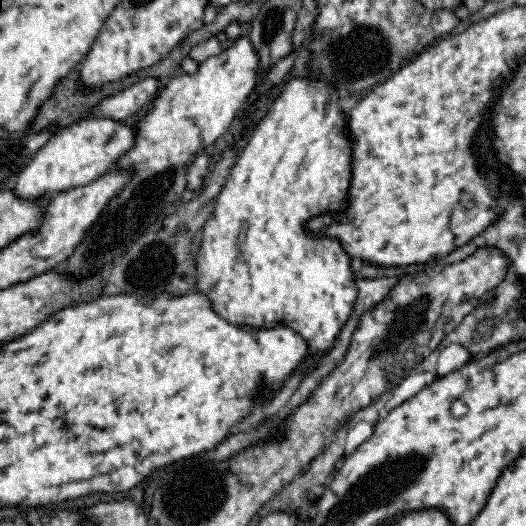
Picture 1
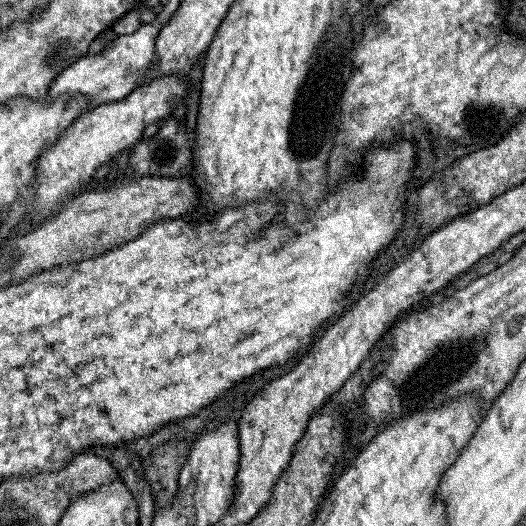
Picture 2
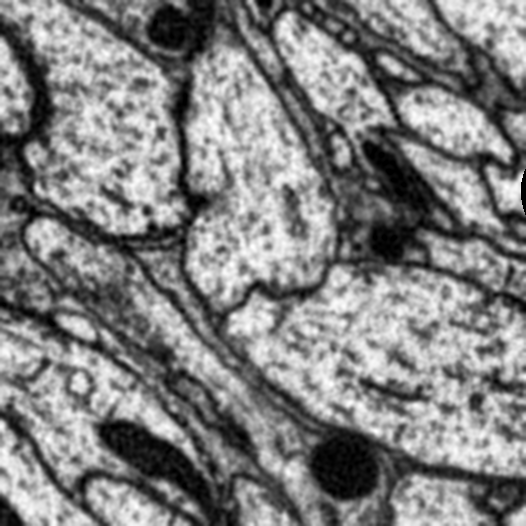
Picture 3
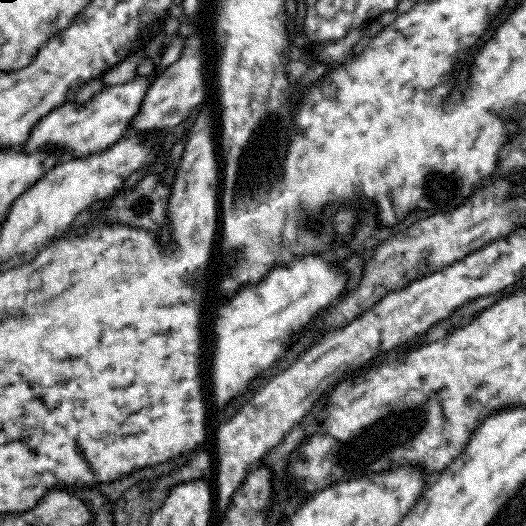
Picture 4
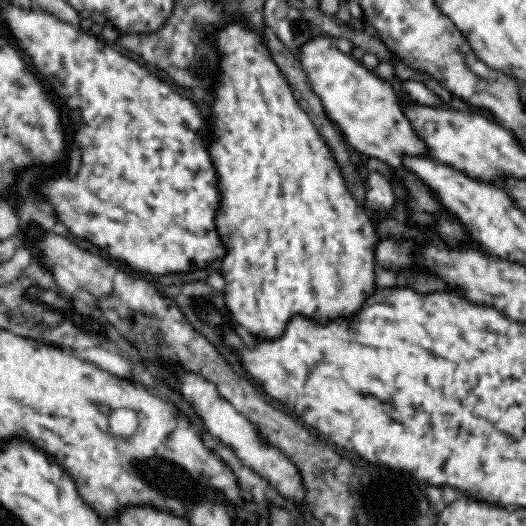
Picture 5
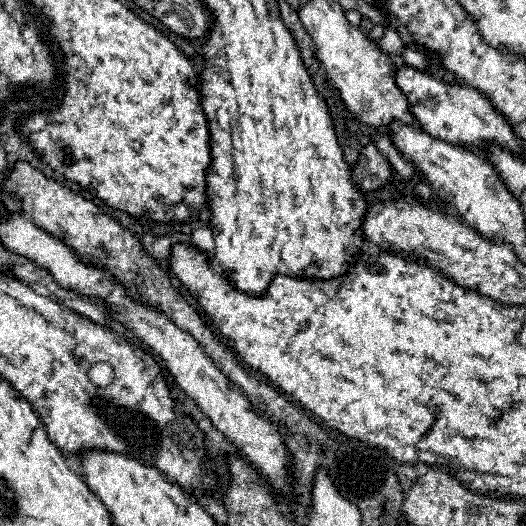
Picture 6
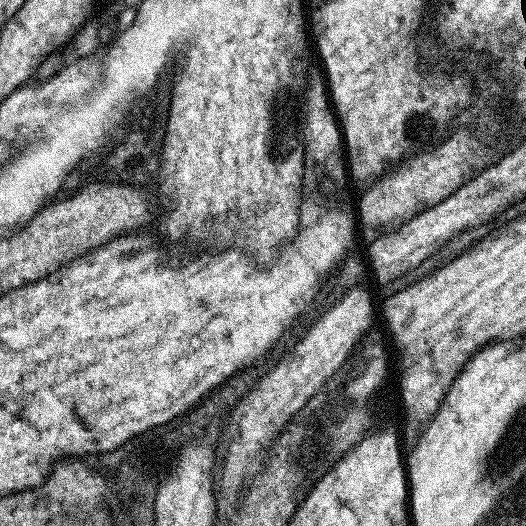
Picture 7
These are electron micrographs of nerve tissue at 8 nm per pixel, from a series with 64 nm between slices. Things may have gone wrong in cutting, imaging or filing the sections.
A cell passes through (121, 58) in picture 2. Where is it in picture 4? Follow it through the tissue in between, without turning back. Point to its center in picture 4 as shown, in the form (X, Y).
(84, 129)

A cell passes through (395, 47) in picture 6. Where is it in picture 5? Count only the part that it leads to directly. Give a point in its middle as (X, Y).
(385, 71)

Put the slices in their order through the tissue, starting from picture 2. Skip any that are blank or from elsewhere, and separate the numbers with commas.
2, 4, 7, 6, 5, 3, 1

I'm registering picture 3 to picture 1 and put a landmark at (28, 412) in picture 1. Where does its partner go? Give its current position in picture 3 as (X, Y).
(509, 385)

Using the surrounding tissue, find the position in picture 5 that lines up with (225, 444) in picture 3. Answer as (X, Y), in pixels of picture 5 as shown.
(270, 481)

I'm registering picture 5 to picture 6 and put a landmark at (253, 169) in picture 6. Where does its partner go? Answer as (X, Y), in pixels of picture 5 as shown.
(258, 206)

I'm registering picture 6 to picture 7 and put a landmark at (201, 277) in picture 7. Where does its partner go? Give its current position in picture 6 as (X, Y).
(311, 294)

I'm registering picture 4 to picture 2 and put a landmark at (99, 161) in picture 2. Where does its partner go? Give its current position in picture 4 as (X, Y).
(78, 208)

